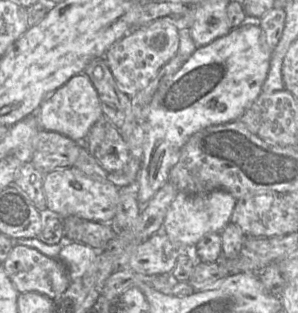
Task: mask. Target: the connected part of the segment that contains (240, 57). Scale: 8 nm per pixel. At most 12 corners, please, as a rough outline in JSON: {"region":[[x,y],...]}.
{"region":[[258,20],[198,47],[150,105],[142,207],[193,134],[238,121],[272,52]]}

